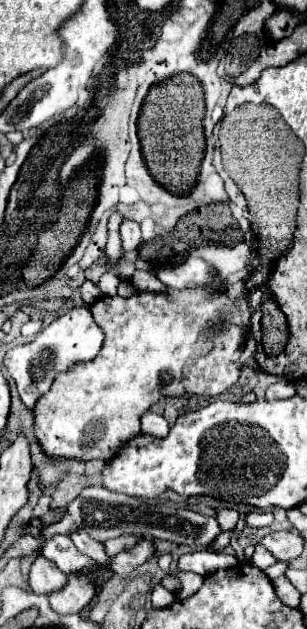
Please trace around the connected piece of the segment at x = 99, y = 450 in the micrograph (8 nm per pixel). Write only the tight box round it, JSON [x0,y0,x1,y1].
[34,286,250,460]

